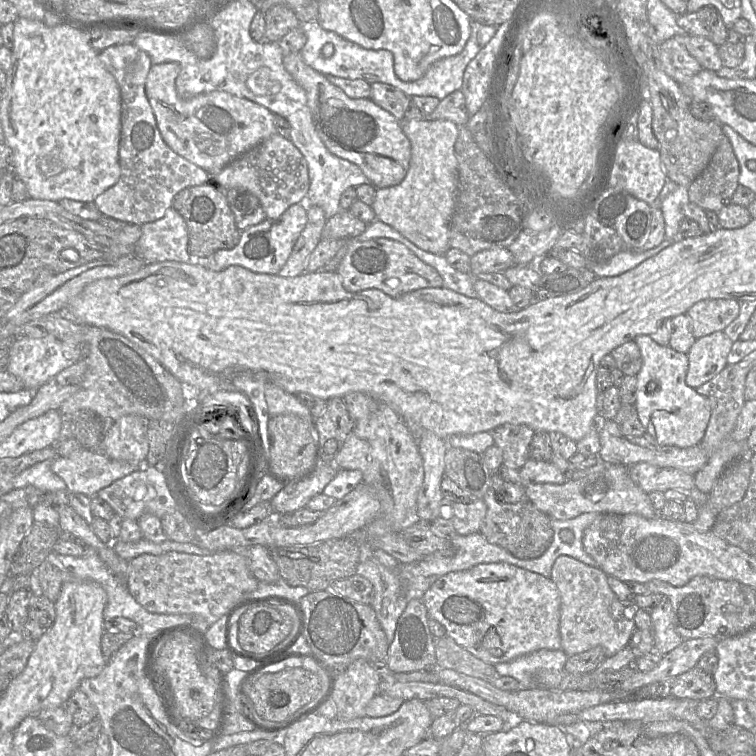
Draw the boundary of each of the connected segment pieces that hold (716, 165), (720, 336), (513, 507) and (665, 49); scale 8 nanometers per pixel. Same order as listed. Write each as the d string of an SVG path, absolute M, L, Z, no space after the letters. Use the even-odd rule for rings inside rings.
M724 135L705 170L688 188L688 198L704 210L719 212L732 203L739 185L739 162Z
M724 331L696 339L687 353L686 384L696 389L720 373L728 365L727 357L733 343Z
M490 488L482 500L487 505L487 513L480 532L488 542L520 559L536 559L546 552L553 539L551 518L537 509L527 497L517 503L499 502Z
M675 35L659 46L663 70L679 84L688 82L703 69L684 45L685 35Z

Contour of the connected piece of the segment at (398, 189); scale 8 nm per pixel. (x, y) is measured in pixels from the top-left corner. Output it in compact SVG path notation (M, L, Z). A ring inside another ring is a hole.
M450 120L400 121L411 144L411 160L405 178L398 185L376 189L372 209L376 220L398 231L420 249L444 255L449 246L449 224L458 192L458 161L455 143L458 125Z

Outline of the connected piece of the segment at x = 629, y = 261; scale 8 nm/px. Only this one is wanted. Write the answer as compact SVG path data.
M678 236L674 240L665 238L657 247L646 251L622 250L605 263L589 264L585 268L589 268L597 277L614 277L623 274L641 264L643 261L655 256L665 248L672 244L682 241L682 236Z

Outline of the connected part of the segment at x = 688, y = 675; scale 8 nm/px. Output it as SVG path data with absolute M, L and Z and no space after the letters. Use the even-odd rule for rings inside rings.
M697 666L673 679L673 698L704 700L715 696L717 695L713 676Z

